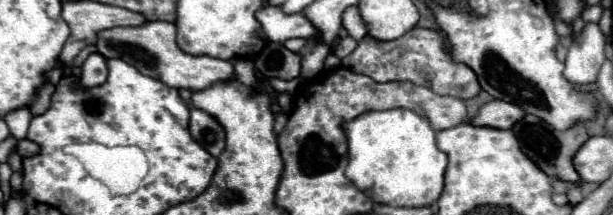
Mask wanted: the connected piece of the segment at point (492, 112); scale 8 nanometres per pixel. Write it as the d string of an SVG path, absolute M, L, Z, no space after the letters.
M490 101L480 107L476 117L470 119L476 127L494 127L494 129L512 129L516 121L524 117L524 111L518 105L506 103L506 101Z

